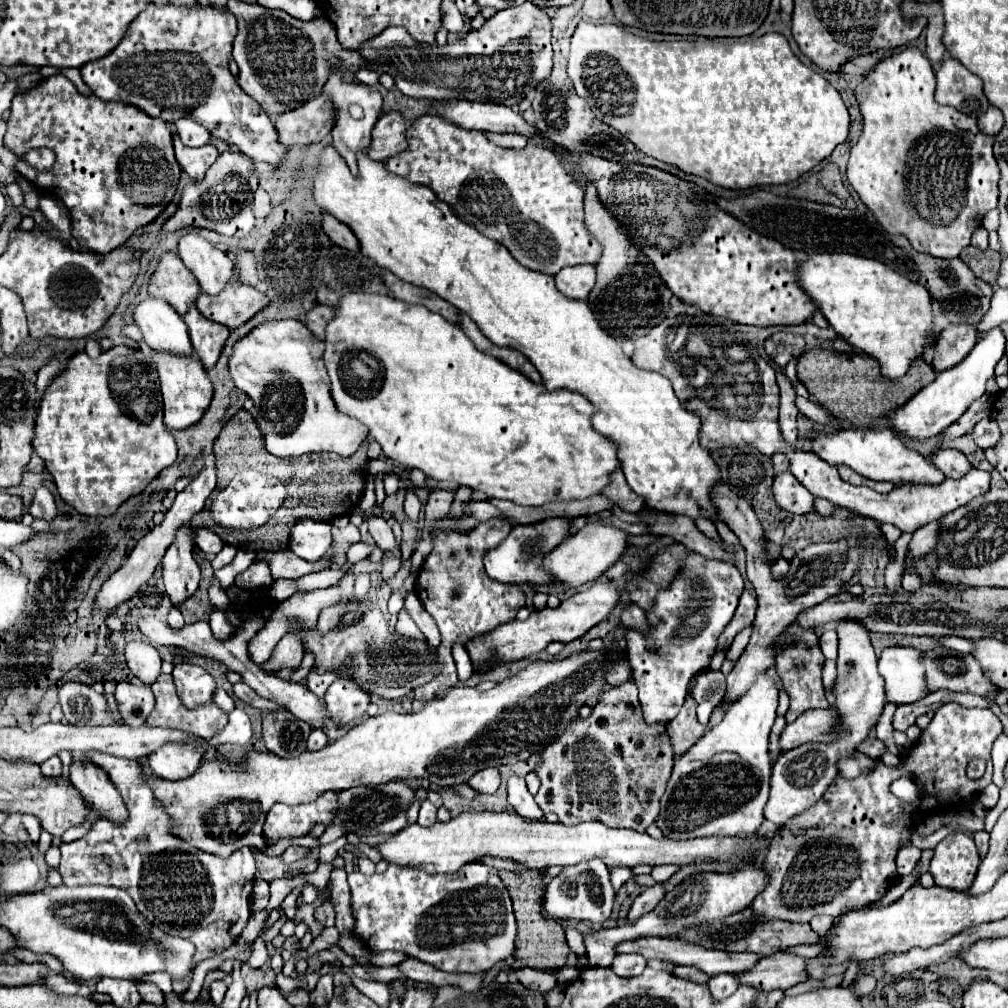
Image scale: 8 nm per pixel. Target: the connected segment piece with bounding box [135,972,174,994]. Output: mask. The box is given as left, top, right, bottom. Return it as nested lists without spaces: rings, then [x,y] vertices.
[[[166,972],[150,974],[148,976],[144,976],[144,978],[141,978],[140,980],[136,980],[135,982],[142,981],[155,983],[164,994],[174,994],[172,989],[172,981]]]

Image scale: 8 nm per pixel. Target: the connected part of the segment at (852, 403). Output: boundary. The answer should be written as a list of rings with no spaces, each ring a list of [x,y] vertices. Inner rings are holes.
[[[822,348],[806,350],[796,364],[798,380],[808,388],[814,400],[828,408],[828,412],[840,420],[852,420],[858,414],[866,416],[888,416],[892,412],[892,404],[896,400],[904,400],[904,396],[914,396],[926,384],[936,378],[936,372],[924,358],[916,358],[902,380],[884,380],[880,374],[880,364],[876,358],[868,354],[838,354]]]

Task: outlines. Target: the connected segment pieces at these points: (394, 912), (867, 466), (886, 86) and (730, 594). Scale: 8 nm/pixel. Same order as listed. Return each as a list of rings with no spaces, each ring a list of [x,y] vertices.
[[[468,862],[460,872],[448,876],[424,876],[424,872],[412,872],[410,868],[388,868],[384,874],[372,876],[354,870],[348,874],[348,884],[352,892],[354,932],[376,952],[402,952],[444,972],[486,972],[496,962],[514,956],[518,932],[516,916],[510,894],[496,868]]]
[[[850,428],[850,430],[840,430],[838,434],[830,434],[830,436],[820,434],[814,438],[812,448],[816,456],[820,456],[832,466],[846,464],[860,476],[866,476],[870,480],[888,480],[888,482],[894,482],[896,486],[900,484],[942,484],[946,478],[920,452],[906,448],[904,442],[890,428],[884,428],[884,430]]]
[[[906,46],[900,52],[884,56],[884,60],[864,74],[854,90],[864,128],[850,150],[846,176],[886,232],[904,234],[918,252],[956,258],[970,244],[970,236],[982,224],[984,214],[998,204],[1000,168],[992,154],[994,138],[978,130],[976,118],[938,104],[934,100],[934,86],[936,78],[930,60],[916,46]]]
[[[696,554],[696,560],[692,560],[688,572],[684,572],[684,580],[676,580],[668,592],[660,592],[656,612],[648,616],[648,638],[636,630],[626,632],[628,662],[632,666],[632,680],[640,690],[644,720],[650,720],[650,724],[666,724],[680,712],[692,678],[708,668],[718,636],[732,620],[742,592],[744,580],[734,564],[708,560]]]

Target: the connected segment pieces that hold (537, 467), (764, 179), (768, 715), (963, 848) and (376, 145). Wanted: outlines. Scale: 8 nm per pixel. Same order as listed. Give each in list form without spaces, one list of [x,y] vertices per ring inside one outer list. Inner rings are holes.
[[[348,292],[340,296],[338,306],[334,308],[334,316],[326,326],[326,352],[324,362],[330,376],[330,394],[340,412],[346,412],[354,416],[358,422],[362,422],[368,428],[368,438],[376,440],[382,446],[382,452],[396,464],[402,464],[406,468],[418,468],[432,480],[446,480],[446,482],[458,482],[464,486],[470,486],[474,490],[484,492],[490,498],[504,498],[512,500],[514,504],[522,506],[538,506],[554,500],[584,500],[594,494],[598,494],[608,484],[608,474],[618,466],[616,460],[616,446],[610,444],[608,438],[596,434],[596,430],[590,424],[590,416],[594,412],[592,404],[568,390],[554,390],[548,392],[542,384],[534,384],[526,376],[520,376],[520,372],[508,368],[504,362],[480,352],[470,338],[462,332],[458,324],[448,322],[440,314],[430,312],[426,306],[420,304],[408,304],[402,300],[396,300],[392,296],[384,294],[366,294],[366,292]]]
[[[580,22],[572,36],[572,48],[568,54],[568,78],[572,80],[576,94],[588,102],[596,118],[620,130],[622,134],[626,134],[636,144],[636,148],[688,174],[702,176],[722,188],[732,188],[732,190],[752,188],[752,186],[762,186],[762,184],[786,184],[786,182],[796,180],[804,172],[812,170],[820,160],[828,158],[832,150],[846,140],[848,126],[850,126],[850,116],[838,90],[822,74],[802,64],[794,56],[788,40],[776,32],[770,32],[758,38],[724,38],[724,40],[706,40],[706,42],[696,42],[696,40],[654,42],[654,40],[634,36],[632,32],[626,32],[622,26],[616,26],[616,24]]]
[[[768,670],[758,672],[748,692],[732,704],[724,720],[718,726],[710,728],[680,760],[676,760],[666,792],[660,800],[660,816],[656,820],[664,836],[672,836],[674,840],[686,840],[714,834],[750,836],[758,832],[760,824],[764,822],[764,806],[770,796],[772,760],[768,754],[768,734],[776,720],[776,708],[778,688],[770,678]]]
[[[956,832],[946,836],[934,848],[930,872],[938,886],[964,892],[970,888],[978,864],[980,864],[980,856],[972,836],[964,832]]]
[[[386,112],[380,116],[372,130],[372,142],[368,146],[368,156],[372,160],[388,160],[406,148],[406,122],[400,112]]]

